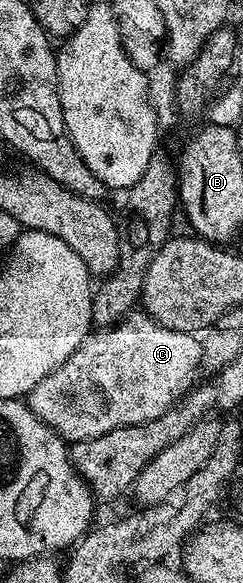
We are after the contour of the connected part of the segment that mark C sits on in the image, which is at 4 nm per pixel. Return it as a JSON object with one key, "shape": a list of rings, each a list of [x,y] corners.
{"shape":[[[131,311],[110,328],[95,328],[91,331],[80,343],[80,347],[76,347],[76,351],[72,351],[72,355],[68,355],[68,359],[64,359],[64,363],[60,367],[56,367],[47,377],[40,379],[40,383],[36,383],[36,387],[28,394],[28,404],[33,413],[47,427],[54,430],[63,441],[73,443],[84,439],[96,439],[96,435],[104,435],[108,431],[116,431],[120,427],[128,427],[129,425],[143,425],[164,415],[164,411],[171,409],[175,402],[195,384],[194,376],[200,373],[201,369],[202,341],[195,334],[172,331],[168,327],[157,325],[144,311]]]}

